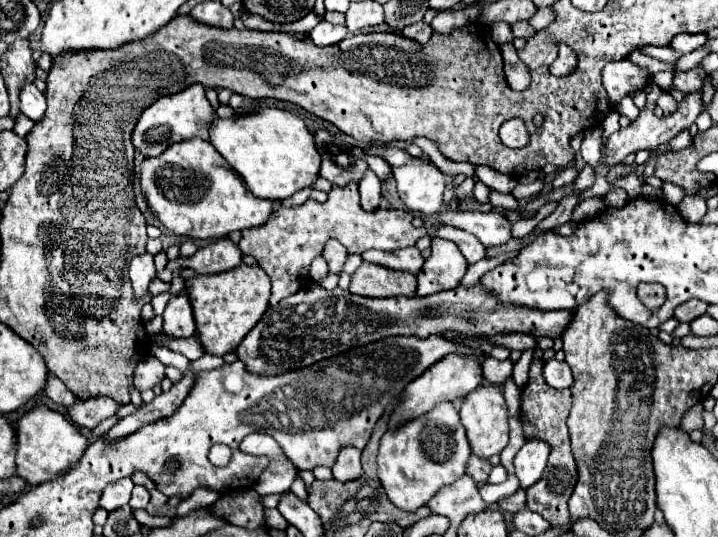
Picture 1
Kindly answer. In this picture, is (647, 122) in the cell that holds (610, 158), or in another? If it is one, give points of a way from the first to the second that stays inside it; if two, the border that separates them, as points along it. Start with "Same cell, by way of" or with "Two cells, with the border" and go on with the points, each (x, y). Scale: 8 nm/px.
Same cell, by way of (614, 157)

